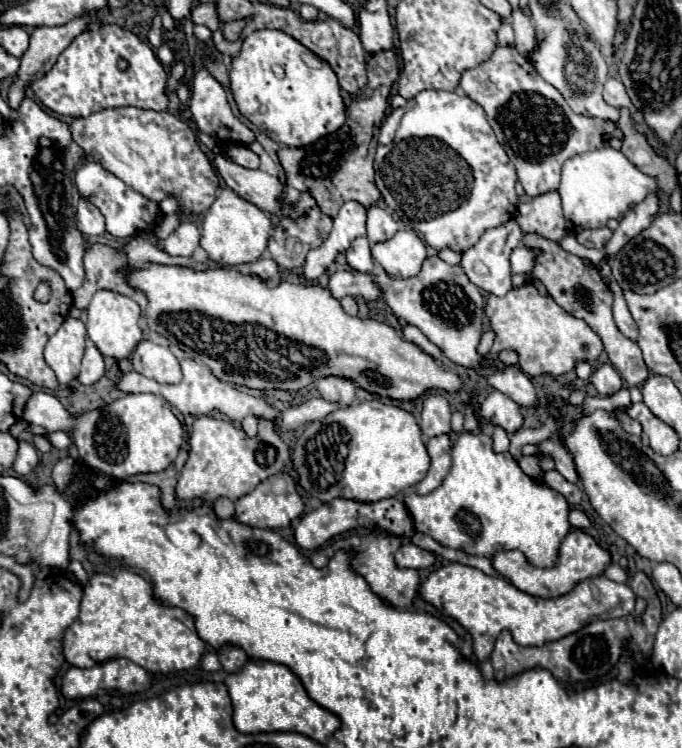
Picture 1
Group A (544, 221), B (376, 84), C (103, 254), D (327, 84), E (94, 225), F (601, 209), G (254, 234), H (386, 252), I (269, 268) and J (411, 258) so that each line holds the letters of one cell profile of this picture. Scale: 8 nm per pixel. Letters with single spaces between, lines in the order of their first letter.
A
B
C
D
E
F
G
H J
I

